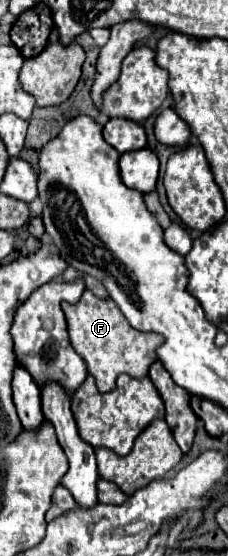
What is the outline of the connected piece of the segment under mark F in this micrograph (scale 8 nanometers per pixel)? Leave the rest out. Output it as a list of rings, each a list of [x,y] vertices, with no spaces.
[[[90,290],[82,294],[82,298],[76,304],[64,304],[66,308],[66,320],[68,320],[68,332],[74,350],[84,358],[88,372],[94,376],[98,390],[110,392],[116,386],[116,378],[120,374],[128,374],[132,378],[144,378],[156,362],[156,348],[162,344],[162,336],[158,334],[146,334],[134,330],[124,314],[118,310],[118,306],[112,300],[100,300]]]

